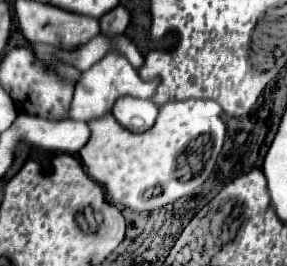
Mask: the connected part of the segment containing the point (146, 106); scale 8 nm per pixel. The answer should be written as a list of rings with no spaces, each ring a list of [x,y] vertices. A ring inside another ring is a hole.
[[[119,98],[113,108],[113,116],[131,132],[145,132],[155,124],[159,114],[159,108],[151,100],[139,100],[139,98]]]

